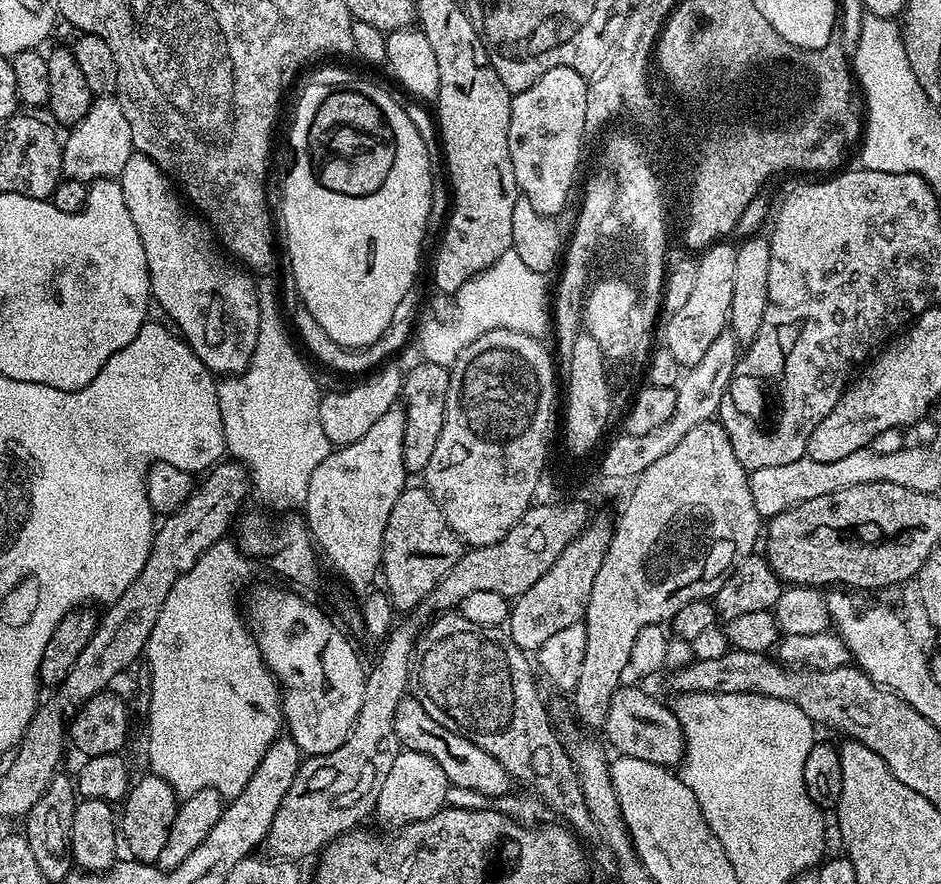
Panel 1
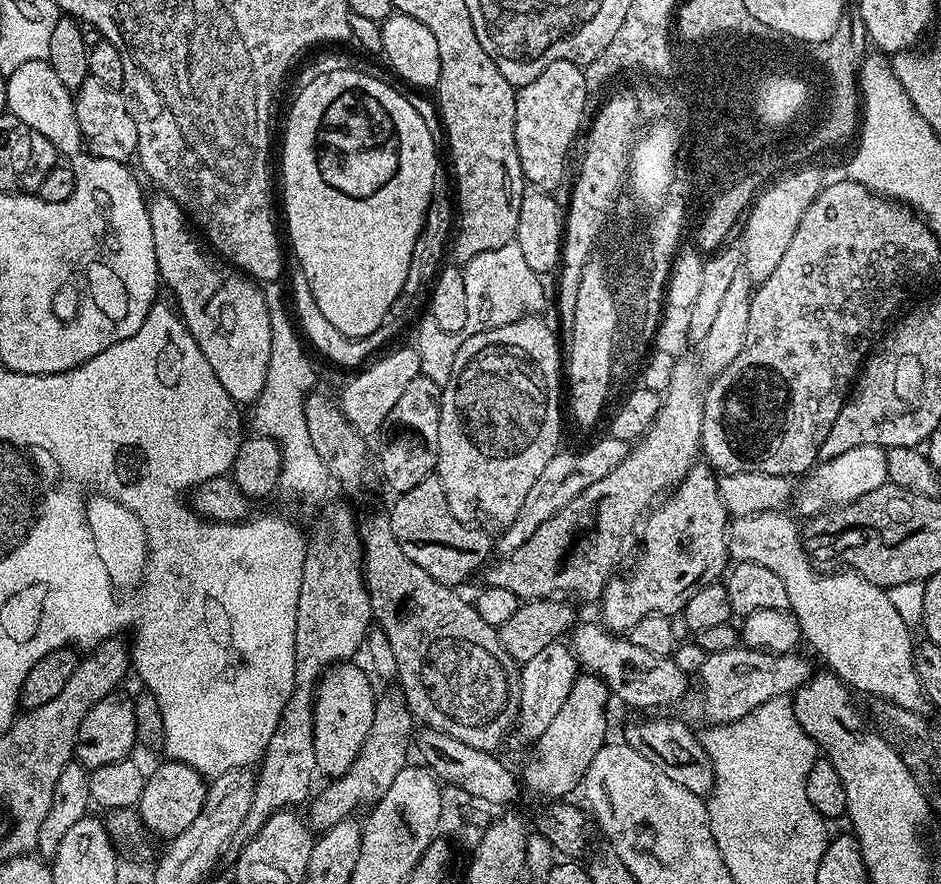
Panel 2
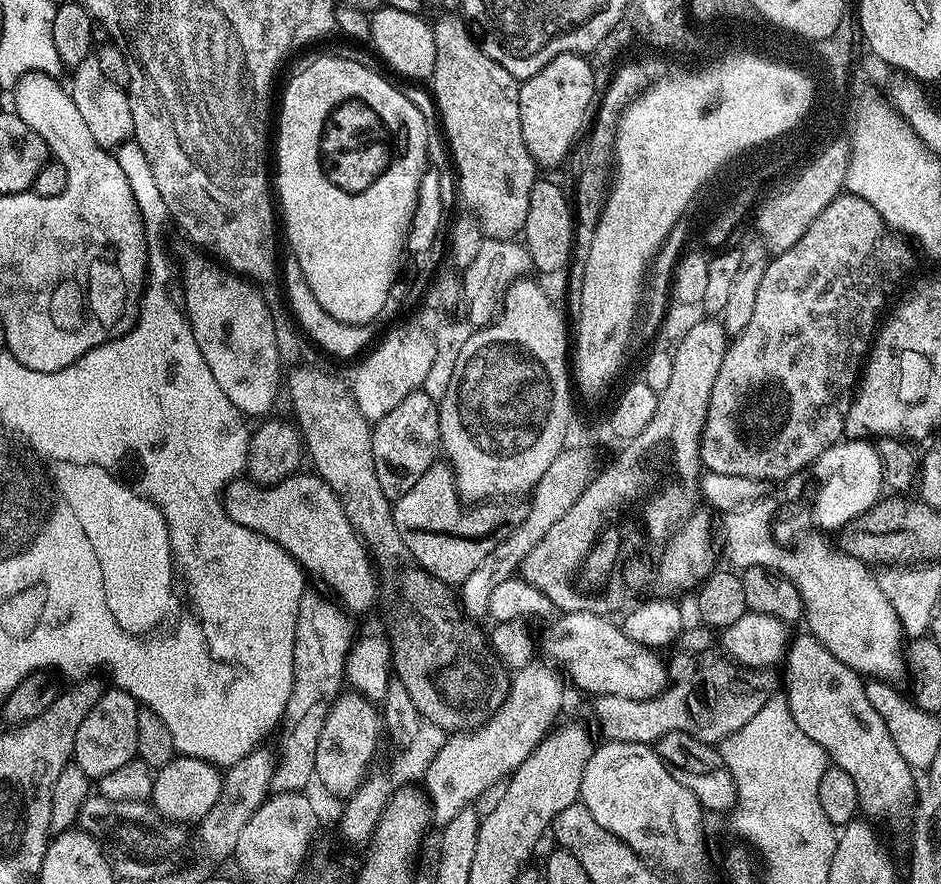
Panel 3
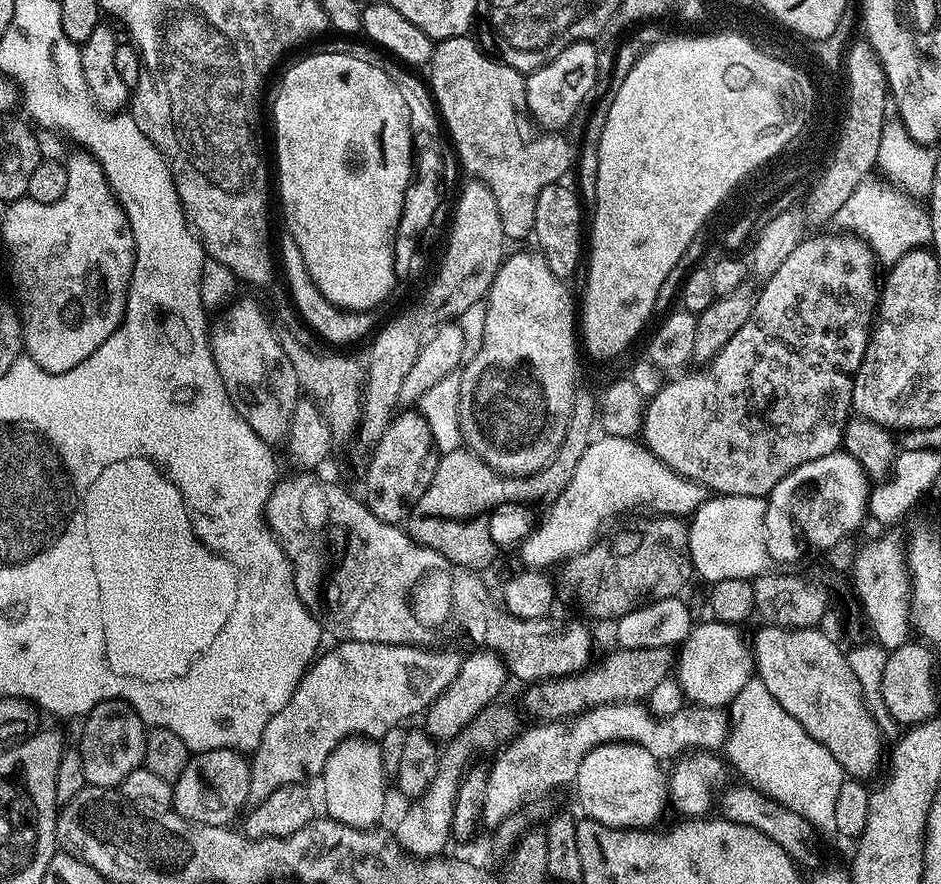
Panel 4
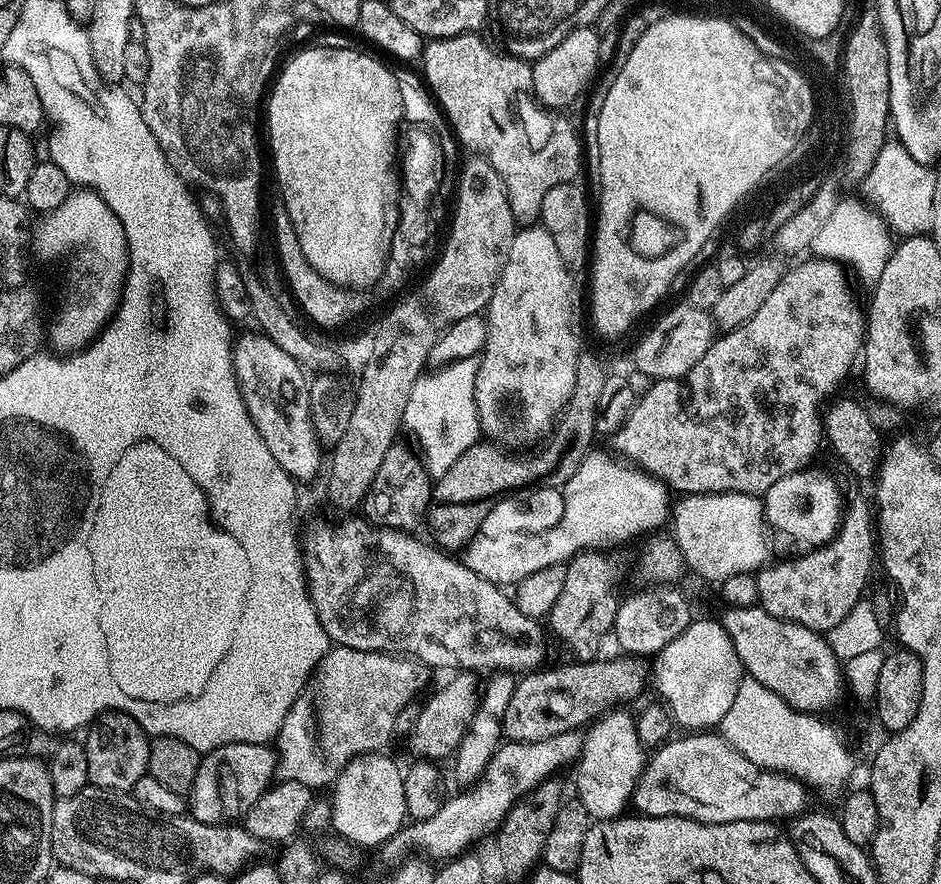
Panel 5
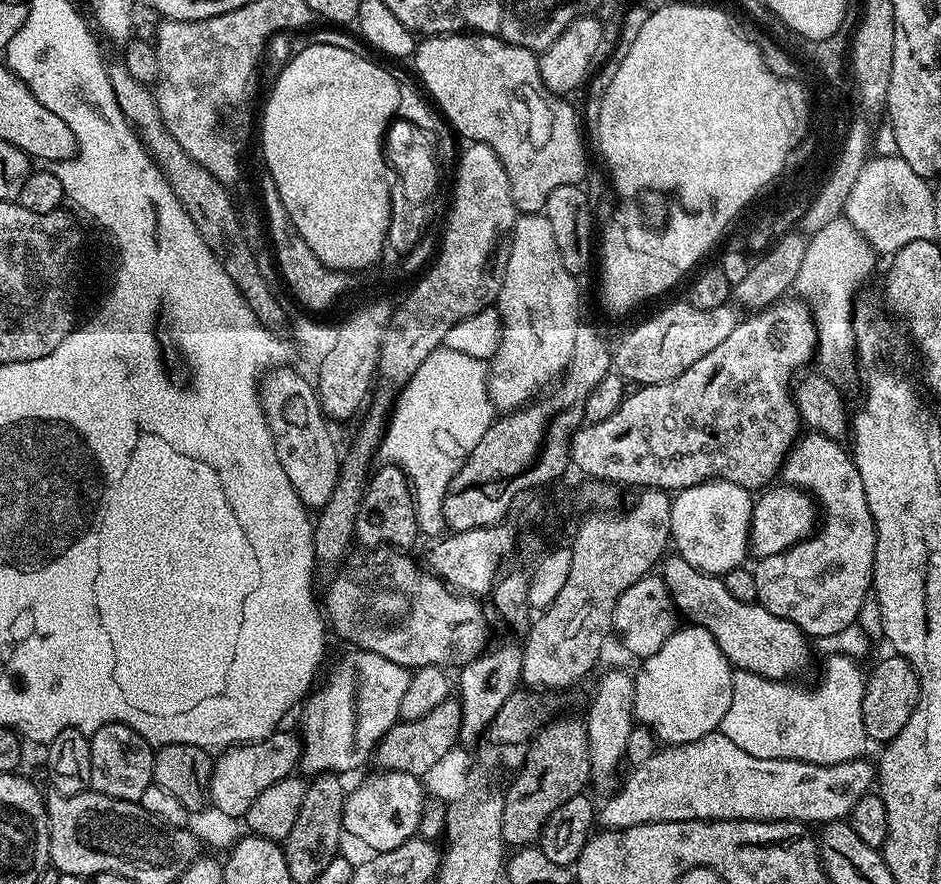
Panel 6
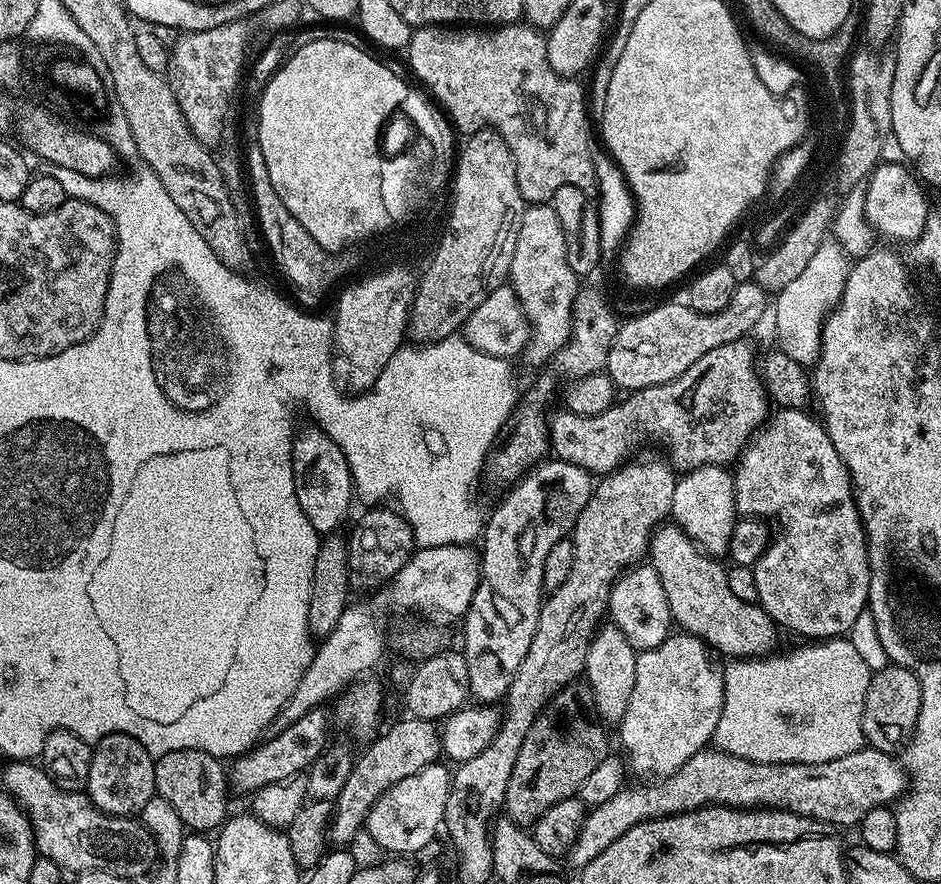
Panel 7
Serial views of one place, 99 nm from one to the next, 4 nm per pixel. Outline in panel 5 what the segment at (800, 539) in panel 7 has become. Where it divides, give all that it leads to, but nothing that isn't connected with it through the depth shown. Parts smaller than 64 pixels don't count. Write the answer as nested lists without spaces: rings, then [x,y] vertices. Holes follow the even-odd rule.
[[[864,500],[849,503],[836,536],[823,548],[781,559],[781,564],[772,564],[755,573],[759,607],[779,620],[827,634],[865,595],[872,563],[875,565],[878,560],[877,544],[873,509],[871,512]]]

